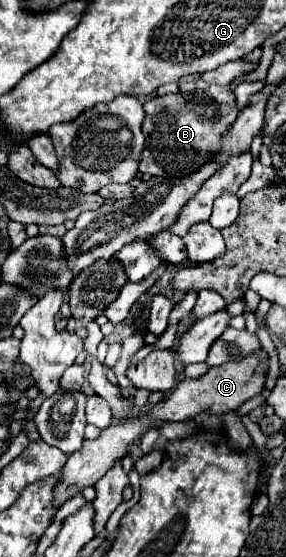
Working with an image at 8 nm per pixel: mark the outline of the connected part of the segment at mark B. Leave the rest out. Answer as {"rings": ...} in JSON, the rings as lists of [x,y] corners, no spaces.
{"rings":[[[209,85],[205,91],[153,97],[145,103],[145,151],[139,163],[141,173],[161,177],[185,177],[211,161],[221,149],[221,137],[231,131],[239,115],[235,93],[229,87]]]}

